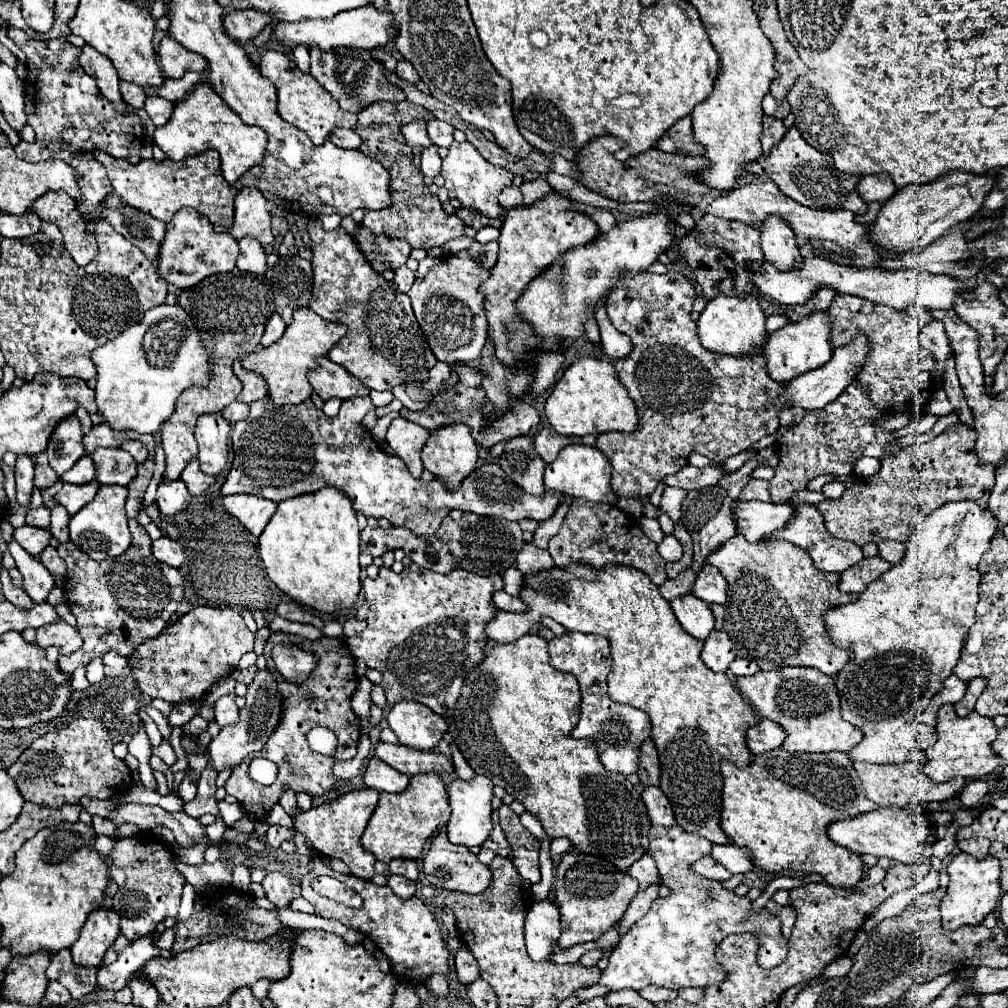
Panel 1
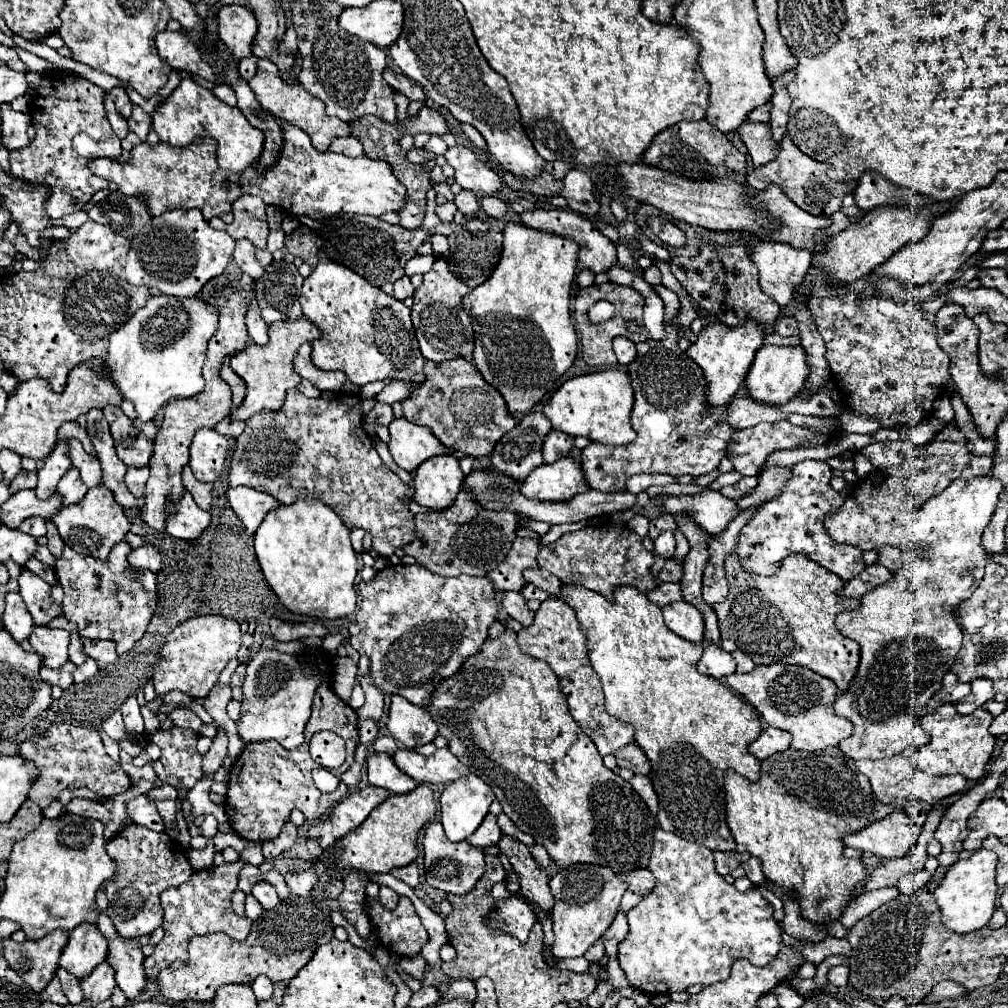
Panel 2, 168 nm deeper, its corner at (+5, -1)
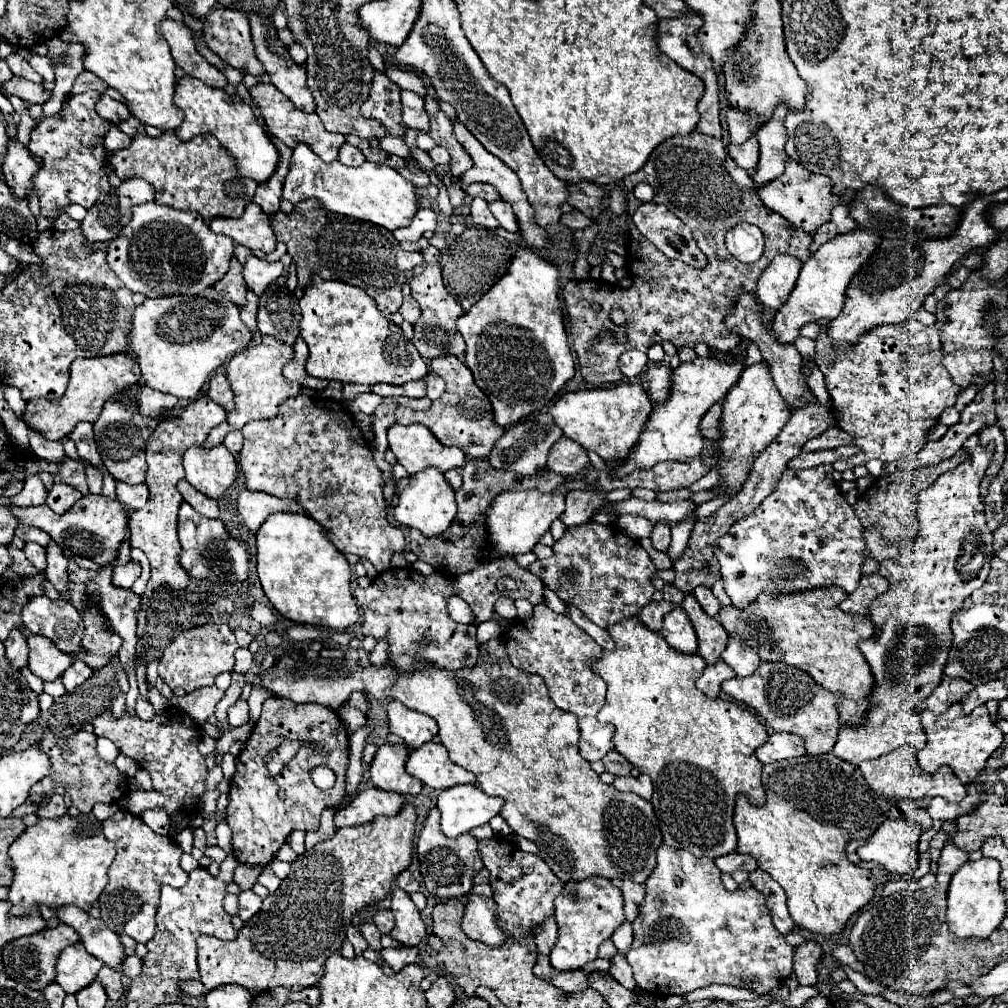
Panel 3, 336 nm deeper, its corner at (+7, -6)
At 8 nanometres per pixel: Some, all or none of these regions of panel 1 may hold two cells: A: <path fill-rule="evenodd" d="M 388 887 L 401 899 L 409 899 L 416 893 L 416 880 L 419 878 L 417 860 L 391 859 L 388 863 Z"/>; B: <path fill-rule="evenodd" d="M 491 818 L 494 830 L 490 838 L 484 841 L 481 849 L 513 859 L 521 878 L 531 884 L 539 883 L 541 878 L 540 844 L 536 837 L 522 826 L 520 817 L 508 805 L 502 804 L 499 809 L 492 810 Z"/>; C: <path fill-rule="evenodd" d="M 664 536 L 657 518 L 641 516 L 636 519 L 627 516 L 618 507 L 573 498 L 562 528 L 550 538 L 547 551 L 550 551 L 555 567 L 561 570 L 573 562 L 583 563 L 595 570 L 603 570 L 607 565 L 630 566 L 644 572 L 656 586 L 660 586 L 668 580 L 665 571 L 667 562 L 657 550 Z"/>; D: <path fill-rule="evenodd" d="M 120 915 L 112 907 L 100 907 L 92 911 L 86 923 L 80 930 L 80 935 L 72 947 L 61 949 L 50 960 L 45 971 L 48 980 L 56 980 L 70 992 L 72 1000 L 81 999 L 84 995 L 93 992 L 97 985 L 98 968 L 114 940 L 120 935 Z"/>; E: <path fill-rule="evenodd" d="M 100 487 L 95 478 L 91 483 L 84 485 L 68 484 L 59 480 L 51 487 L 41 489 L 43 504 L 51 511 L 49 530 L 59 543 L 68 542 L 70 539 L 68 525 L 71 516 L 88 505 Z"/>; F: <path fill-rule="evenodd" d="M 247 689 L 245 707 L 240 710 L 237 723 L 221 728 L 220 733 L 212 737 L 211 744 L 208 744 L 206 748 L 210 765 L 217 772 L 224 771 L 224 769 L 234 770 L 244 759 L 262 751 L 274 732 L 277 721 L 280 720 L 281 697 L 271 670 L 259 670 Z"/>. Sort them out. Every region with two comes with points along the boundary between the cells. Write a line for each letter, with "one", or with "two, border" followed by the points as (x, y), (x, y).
A: two, border (388, 874), (401, 874), (415, 881)
B: two, border (497, 810), (499, 824), (505, 835), (506, 842), (511, 848), (513, 858)
C: two, border (638, 519), (640, 529), (657, 544)
D: two, border (70, 948), (70, 954), (76, 963), (97, 968)
E: two, border (50, 508), (56, 501), (59, 502), (70, 516)
F: one

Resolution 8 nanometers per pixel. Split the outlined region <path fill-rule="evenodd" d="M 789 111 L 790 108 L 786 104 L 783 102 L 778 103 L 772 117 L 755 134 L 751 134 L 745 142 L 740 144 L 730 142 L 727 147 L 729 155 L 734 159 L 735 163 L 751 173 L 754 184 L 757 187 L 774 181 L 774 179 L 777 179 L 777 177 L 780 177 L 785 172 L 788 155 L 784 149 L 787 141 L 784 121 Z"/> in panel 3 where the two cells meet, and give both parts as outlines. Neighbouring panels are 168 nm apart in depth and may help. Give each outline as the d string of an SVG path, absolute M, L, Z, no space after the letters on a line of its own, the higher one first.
M778 103L772 117L754 135L759 143L759 163L751 173L756 186L765 185L783 175L788 155L785 152L787 133L784 121L790 108Z
M751 134L745 142L735 144L730 142L728 147L729 155L735 163L747 172L753 173L759 163L759 143L757 137Z

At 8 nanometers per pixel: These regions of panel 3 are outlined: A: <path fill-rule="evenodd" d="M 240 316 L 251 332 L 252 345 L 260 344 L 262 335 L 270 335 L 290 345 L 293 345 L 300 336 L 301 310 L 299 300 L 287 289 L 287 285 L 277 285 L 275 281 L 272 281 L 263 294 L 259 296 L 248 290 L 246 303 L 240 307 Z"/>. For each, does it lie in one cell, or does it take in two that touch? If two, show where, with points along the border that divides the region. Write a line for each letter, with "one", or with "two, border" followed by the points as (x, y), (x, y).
A: two, border (258, 296), (255, 322), (262, 334)

